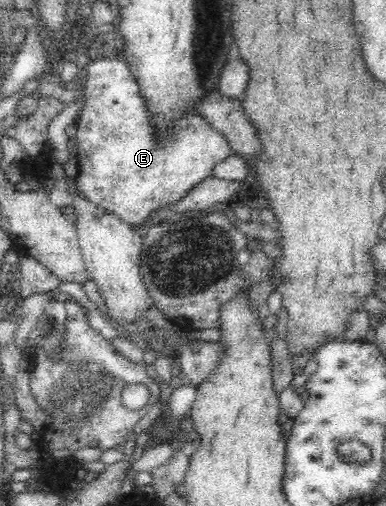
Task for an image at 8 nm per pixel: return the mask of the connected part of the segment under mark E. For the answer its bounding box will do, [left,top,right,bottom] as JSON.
[72,53,233,224]

